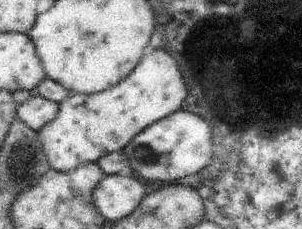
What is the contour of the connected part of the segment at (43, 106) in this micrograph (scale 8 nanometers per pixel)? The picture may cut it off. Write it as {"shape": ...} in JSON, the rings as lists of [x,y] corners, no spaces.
{"shape":[[[33,95],[26,102],[17,105],[16,118],[24,121],[32,130],[39,131],[56,118],[58,111],[59,103],[56,101]]]}

